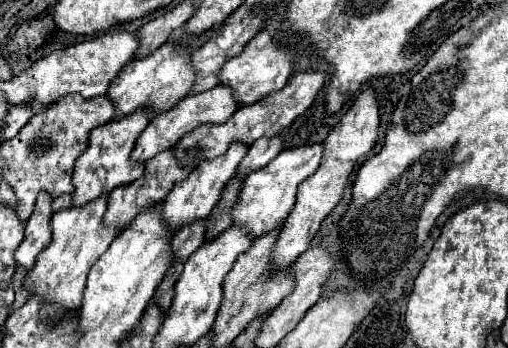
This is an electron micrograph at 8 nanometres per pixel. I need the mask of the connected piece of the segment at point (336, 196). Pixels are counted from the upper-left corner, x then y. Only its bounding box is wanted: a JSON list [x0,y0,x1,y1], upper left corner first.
[273,88,379,266]

